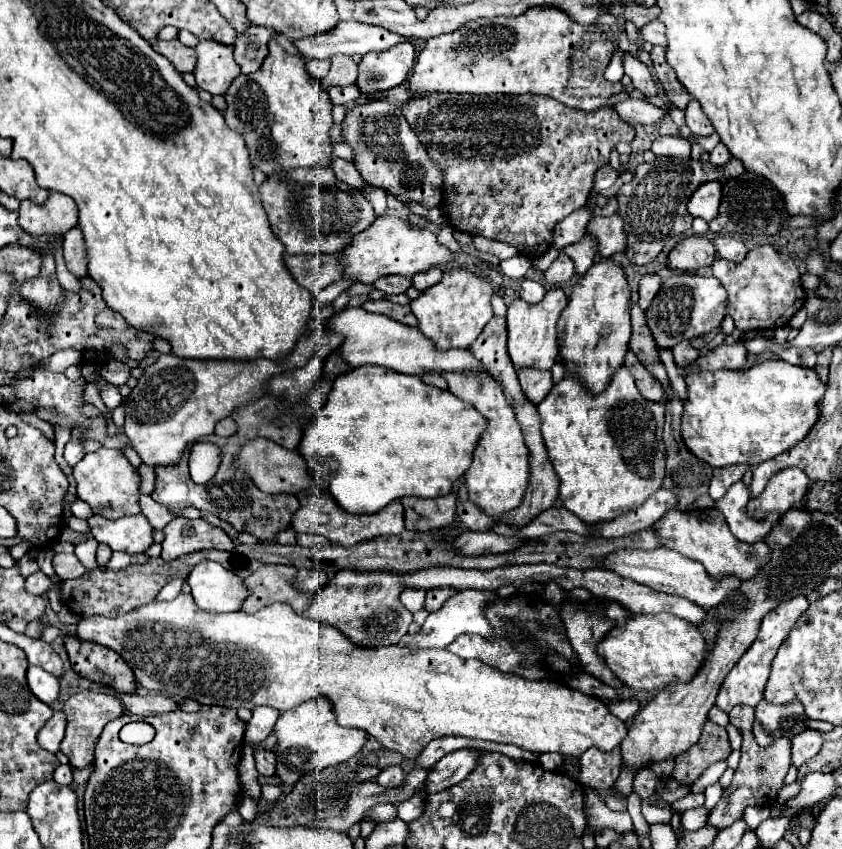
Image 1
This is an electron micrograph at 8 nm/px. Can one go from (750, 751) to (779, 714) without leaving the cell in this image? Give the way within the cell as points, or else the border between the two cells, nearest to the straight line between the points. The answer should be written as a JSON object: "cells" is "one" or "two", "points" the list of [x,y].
{"cells":"two","points":[[754,708],[755,718],[752,732],[755,741],[761,747],[768,747],[772,742],[780,738],[792,740]]}

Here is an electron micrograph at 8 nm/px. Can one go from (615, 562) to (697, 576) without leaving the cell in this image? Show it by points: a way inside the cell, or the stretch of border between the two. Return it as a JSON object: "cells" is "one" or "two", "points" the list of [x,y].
{"cells":"one","points":[[629,569],[681,579]]}

